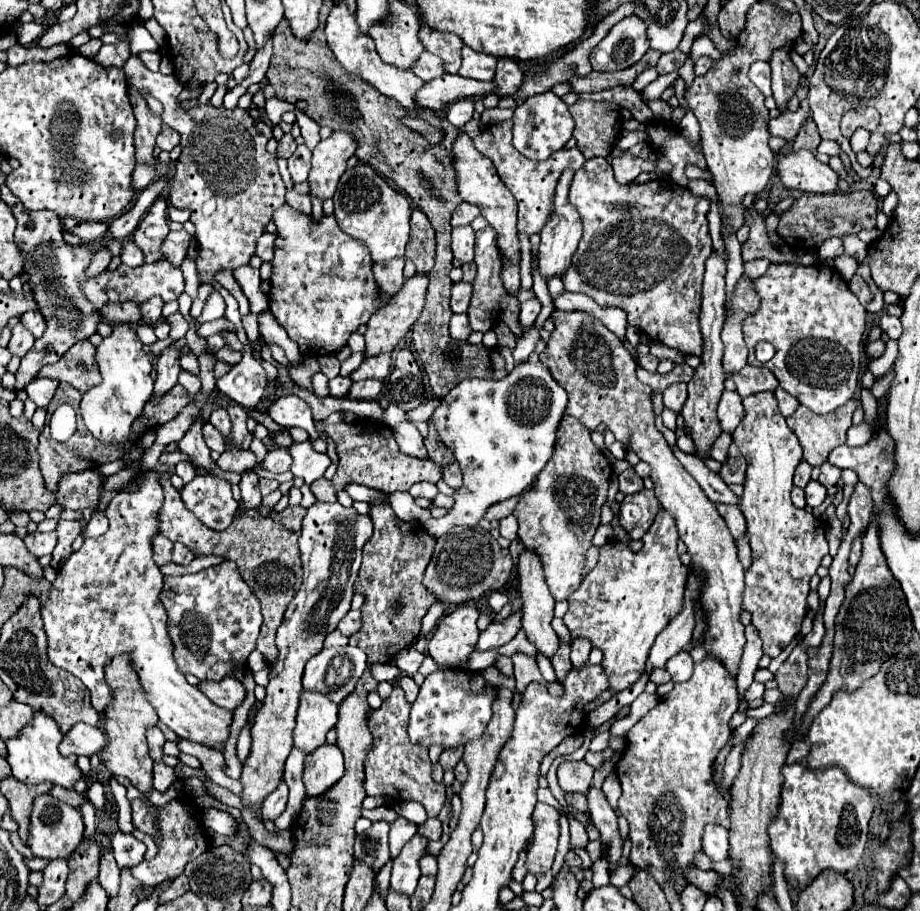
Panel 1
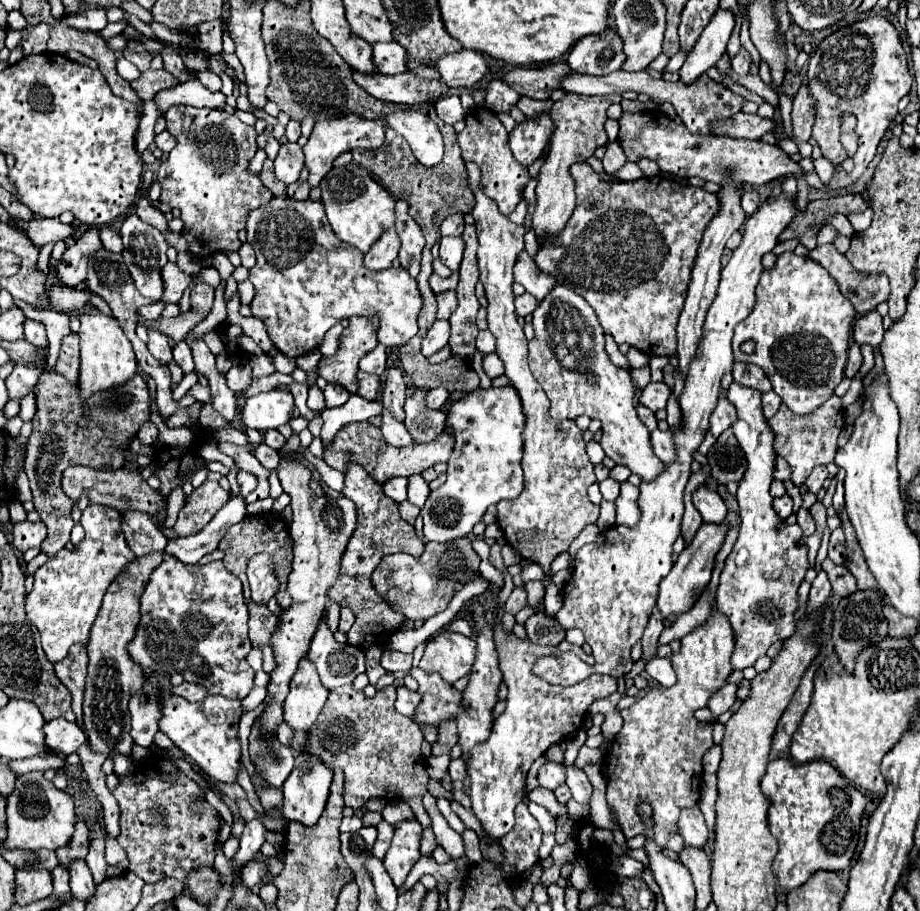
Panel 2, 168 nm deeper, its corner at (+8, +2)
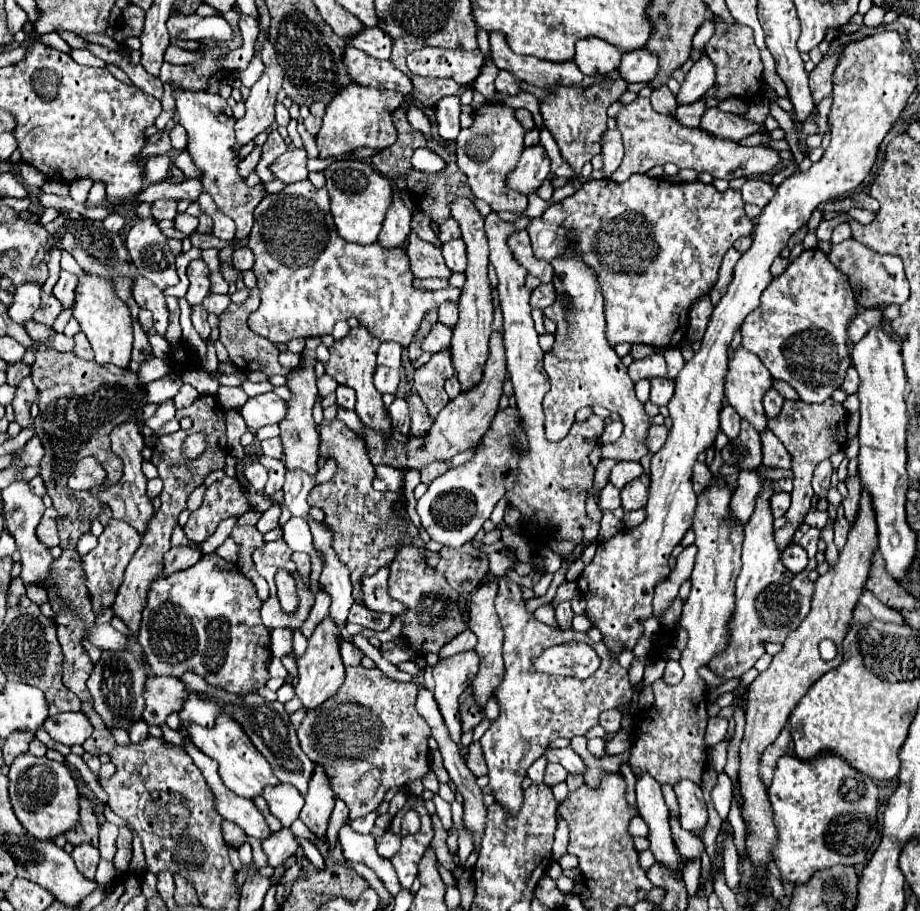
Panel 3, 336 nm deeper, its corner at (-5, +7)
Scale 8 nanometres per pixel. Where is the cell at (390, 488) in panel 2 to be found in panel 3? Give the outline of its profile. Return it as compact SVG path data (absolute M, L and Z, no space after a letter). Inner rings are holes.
M377 465L375 467L375 479L373 487L377 491L401 491L403 487L403 473L389 465Z

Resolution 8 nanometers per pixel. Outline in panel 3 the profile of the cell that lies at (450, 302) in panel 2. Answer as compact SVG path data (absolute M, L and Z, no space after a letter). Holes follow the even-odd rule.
M443 303L439 309L439 323L447 325L447 327L455 327L457 319L459 319L459 311L455 303Z

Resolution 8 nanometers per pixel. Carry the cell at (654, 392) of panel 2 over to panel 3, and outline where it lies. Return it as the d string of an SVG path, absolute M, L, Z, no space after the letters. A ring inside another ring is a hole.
M649 379L649 385L651 385L651 401L655 405L667 405L671 395L673 395L673 381L669 379Z

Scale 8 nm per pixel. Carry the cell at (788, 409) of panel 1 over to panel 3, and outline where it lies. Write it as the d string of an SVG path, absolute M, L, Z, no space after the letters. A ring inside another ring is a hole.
M769 389L765 395L763 395L763 409L765 409L765 415L767 417L775 417L779 415L779 407L783 405L783 397L775 391L775 389Z

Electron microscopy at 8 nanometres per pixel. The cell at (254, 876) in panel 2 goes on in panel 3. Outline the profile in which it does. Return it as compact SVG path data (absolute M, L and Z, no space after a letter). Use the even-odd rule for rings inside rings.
M285 827L277 833L271 833L263 841L263 851L271 867L279 867L281 863L285 863L291 855L297 853L297 849L299 849L297 837L291 833L291 829L285 829Z

